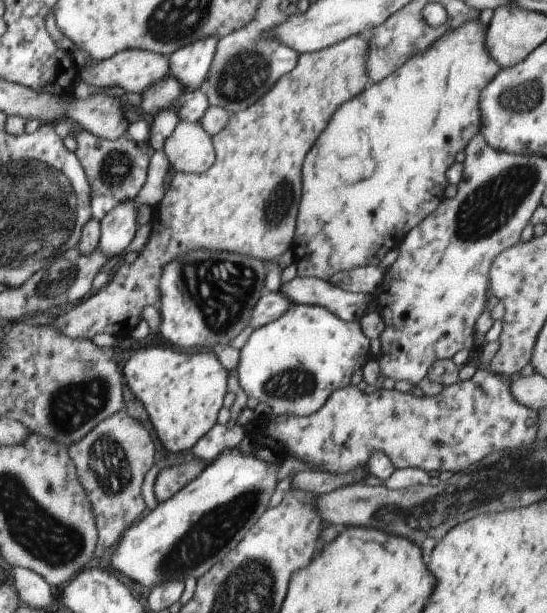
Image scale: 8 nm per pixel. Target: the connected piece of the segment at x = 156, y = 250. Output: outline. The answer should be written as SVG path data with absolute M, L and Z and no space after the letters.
M352 35L332 46L311 53L300 53L296 66L284 74L258 102L248 106L234 116L229 116L224 128L211 137L215 148L214 164L202 174L171 172L166 183L164 196L152 212L150 224L152 234L146 248L133 264L121 262L111 273L107 285L100 292L81 300L66 314L37 314L28 319L40 327L55 327L60 334L71 339L92 340L95 334L108 333L121 341L130 335L142 319L141 312L146 305L159 306L159 278L163 266L179 257L186 250L230 250L240 252L261 261L280 258L290 248L295 237L298 204L302 194L302 162L320 132L326 128L334 110L360 94L369 84L367 60L369 40L366 35Z

